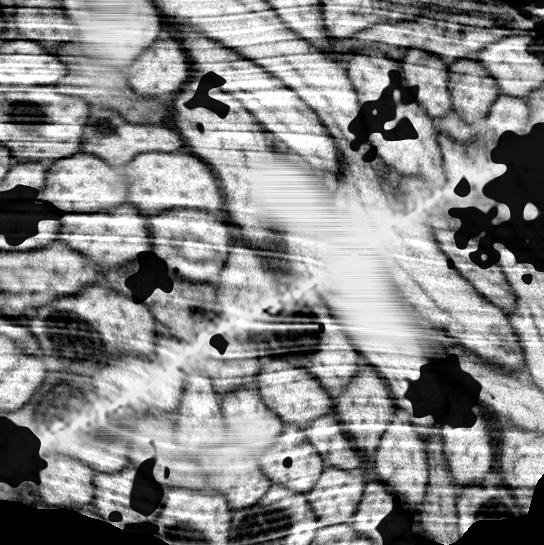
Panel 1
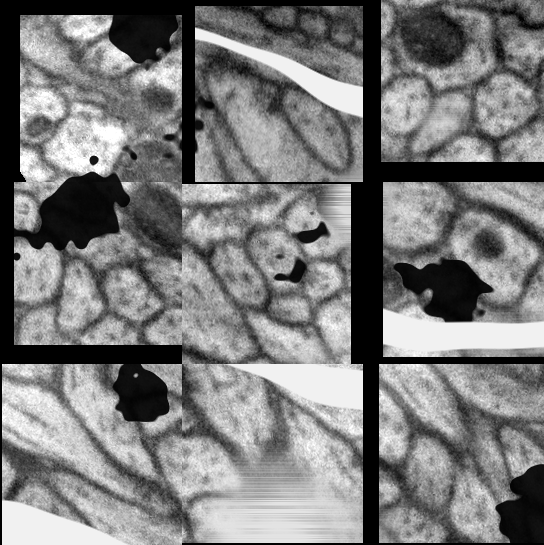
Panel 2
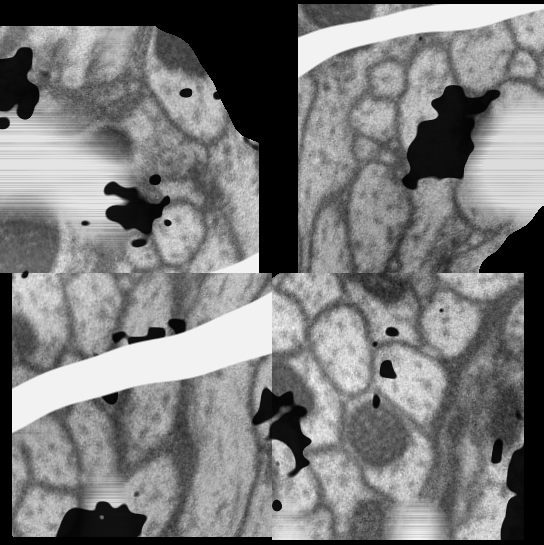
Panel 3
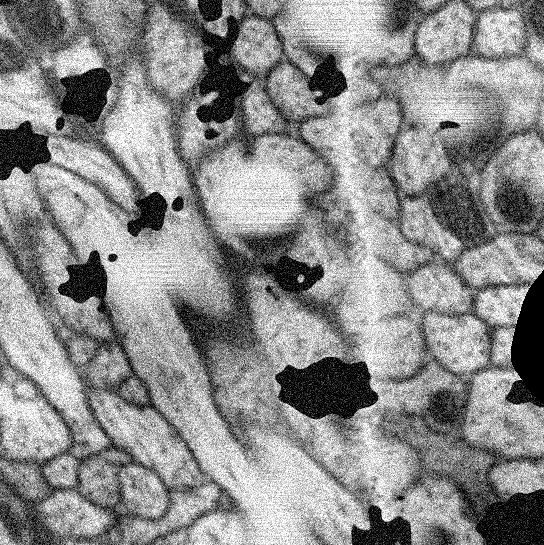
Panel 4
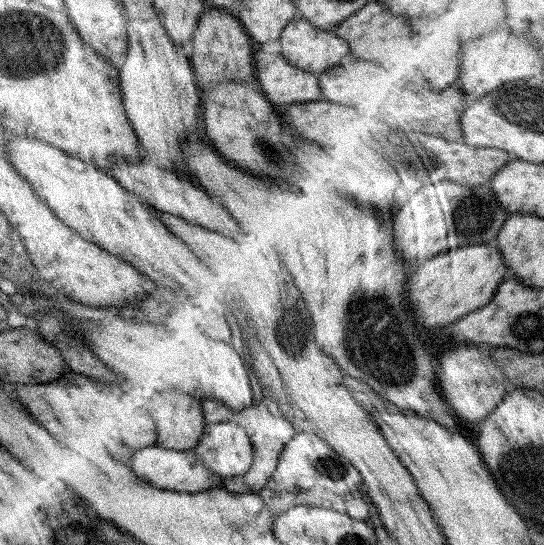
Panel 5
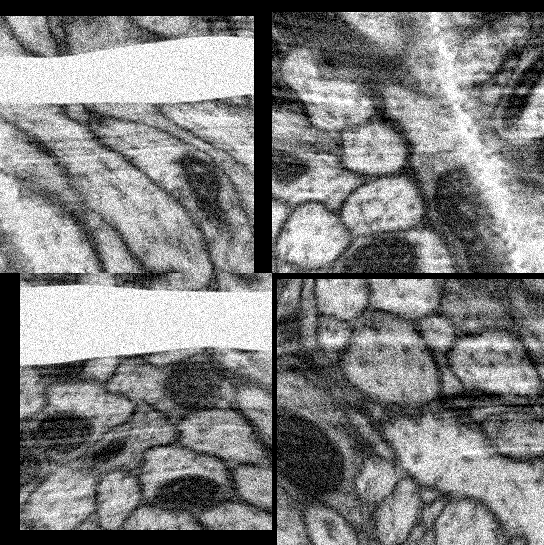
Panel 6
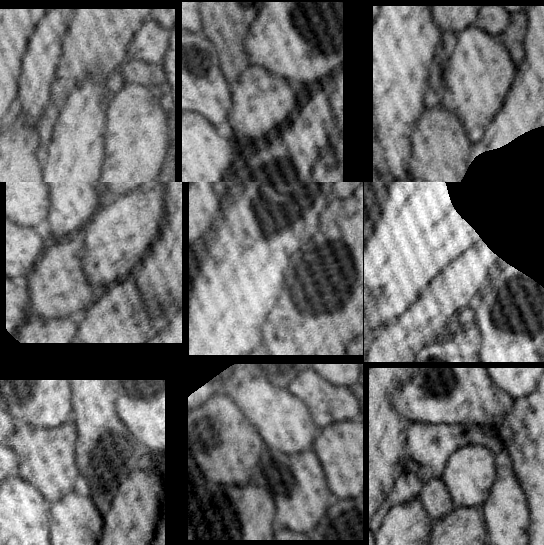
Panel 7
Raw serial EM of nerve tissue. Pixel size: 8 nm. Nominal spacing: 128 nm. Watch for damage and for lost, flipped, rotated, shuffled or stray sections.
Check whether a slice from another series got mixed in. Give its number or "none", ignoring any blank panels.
none

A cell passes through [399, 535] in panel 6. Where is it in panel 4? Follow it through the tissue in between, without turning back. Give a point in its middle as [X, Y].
[110, 367]

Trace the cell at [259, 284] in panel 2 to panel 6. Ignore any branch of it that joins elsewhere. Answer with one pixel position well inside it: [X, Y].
[341, 289]

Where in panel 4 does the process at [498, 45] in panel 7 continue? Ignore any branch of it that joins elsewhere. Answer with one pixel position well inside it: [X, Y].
[9, 420]

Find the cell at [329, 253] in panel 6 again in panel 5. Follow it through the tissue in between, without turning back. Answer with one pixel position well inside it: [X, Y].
[541, 251]

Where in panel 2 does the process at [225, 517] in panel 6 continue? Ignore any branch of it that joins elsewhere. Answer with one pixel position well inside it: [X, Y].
[180, 331]

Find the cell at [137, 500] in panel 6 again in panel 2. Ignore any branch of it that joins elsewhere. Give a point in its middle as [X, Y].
[82, 303]

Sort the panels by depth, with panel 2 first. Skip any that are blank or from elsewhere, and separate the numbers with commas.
2, 1, 4, 5, 7, 3, 6

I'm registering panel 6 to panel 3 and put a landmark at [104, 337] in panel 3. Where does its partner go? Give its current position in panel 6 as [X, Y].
[262, 442]

